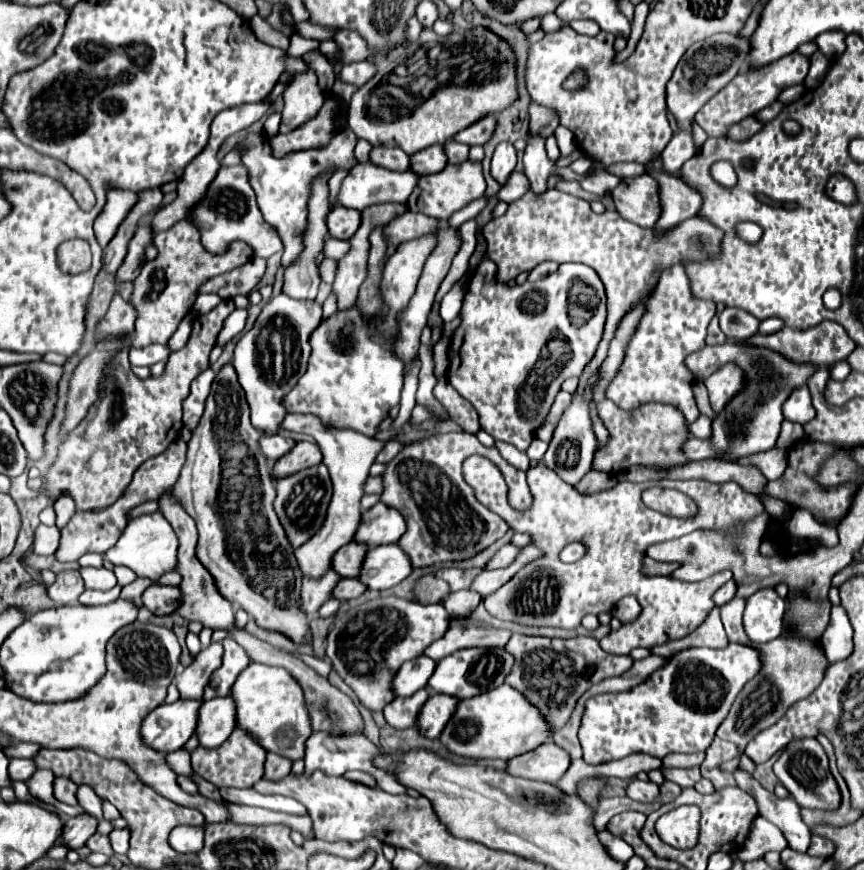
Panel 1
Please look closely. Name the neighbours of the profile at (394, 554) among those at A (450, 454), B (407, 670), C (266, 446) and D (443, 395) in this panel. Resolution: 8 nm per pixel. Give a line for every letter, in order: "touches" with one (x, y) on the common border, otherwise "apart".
A: touches (405, 553)
B: apart
C: apart
D: apart

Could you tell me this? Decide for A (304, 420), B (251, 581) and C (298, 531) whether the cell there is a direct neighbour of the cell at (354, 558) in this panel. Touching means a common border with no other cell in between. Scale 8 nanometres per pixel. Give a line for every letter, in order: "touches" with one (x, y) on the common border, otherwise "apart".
A: touches (336, 551)
B: apart
C: apart

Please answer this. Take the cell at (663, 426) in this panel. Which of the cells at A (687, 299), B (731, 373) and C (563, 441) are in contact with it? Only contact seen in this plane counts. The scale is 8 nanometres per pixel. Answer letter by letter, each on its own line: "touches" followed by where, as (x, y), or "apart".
A: touches (646, 403)
B: apart
C: touches (592, 459)

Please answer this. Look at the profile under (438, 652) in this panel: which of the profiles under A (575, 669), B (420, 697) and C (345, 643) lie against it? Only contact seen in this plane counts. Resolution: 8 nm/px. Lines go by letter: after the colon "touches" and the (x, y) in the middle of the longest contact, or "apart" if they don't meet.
A: touches (509, 638)
B: apart
C: touches (437, 638)

